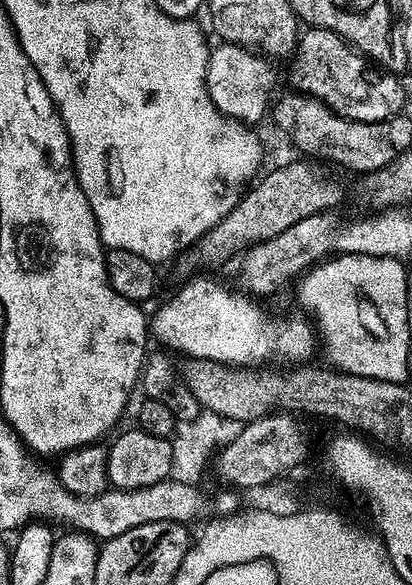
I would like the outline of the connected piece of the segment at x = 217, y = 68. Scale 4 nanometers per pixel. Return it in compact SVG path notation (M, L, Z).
M218 43L209 53L207 70L205 71L205 85L209 97L219 112L230 116L233 120L240 120L243 124L257 126L261 119L266 119L271 108L269 95L273 92L273 83L277 76L264 55L248 48L241 48L237 44Z

